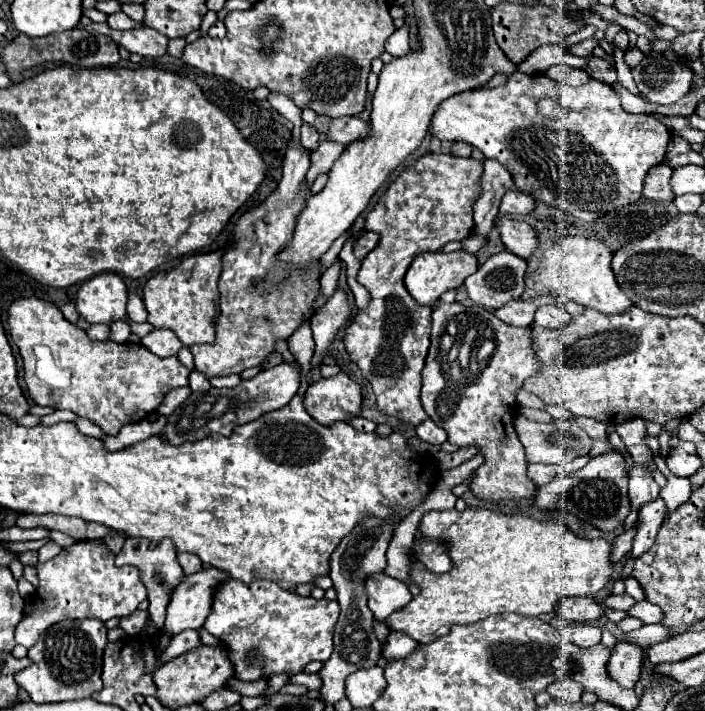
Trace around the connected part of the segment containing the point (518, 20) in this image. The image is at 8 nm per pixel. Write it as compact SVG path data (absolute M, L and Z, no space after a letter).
M500 3L490 9L492 15L492 31L500 45L500 49L506 53L506 57L512 63L524 61L534 49L546 43L562 43L568 35L576 33L576 25L568 23L568 19L546 5L534 5L534 7L522 7L512 3Z

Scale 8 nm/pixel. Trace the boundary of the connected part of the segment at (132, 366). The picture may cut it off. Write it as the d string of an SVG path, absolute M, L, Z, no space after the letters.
M20 297L10 305L8 327L10 327L12 341L16 343L24 359L24 383L28 387L30 397L38 405L70 409L76 415L100 425L102 431L108 435L116 435L120 427L126 423L142 421L148 413L154 413L158 409L158 405L164 401L168 391L188 385L190 371L176 357L160 359L140 343L94 341L88 337L84 329L64 319L60 309L36 297Z

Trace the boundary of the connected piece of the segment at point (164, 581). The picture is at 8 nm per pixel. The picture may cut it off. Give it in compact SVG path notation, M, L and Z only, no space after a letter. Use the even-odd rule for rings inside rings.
M126 539L122 551L116 555L116 565L122 567L122 565L134 565L140 569L140 575L142 575L142 581L148 589L148 601L150 601L150 609L148 609L148 615L150 615L150 621L162 629L162 623L164 623L164 613L166 613L166 605L170 601L170 595L172 591L176 589L176 585L180 583L182 579L182 569L178 565L178 557L176 557L176 549L170 541L162 541L158 547L150 549L148 547L148 541L142 541L142 539Z

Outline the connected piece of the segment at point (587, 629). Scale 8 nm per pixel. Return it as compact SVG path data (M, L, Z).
M578 623L578 625L568 625L562 629L562 635L566 641L578 645L578 647L592 647L600 643L600 627L590 625L590 623Z

